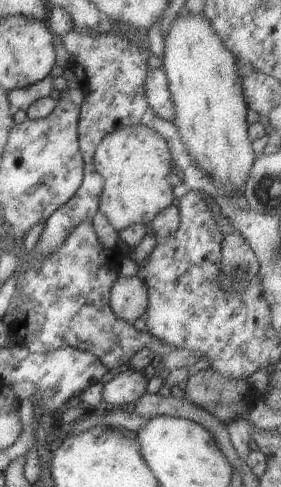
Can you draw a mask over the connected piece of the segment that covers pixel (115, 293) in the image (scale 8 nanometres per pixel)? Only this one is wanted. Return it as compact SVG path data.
M118 276L109 294L109 307L117 319L133 323L147 309L148 296L145 284L137 276Z

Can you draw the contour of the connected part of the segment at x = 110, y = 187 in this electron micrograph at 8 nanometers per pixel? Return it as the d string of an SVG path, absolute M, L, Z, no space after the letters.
M133 125L103 136L92 162L94 171L103 178L98 208L115 232L131 224L148 226L157 212L172 204L172 188L165 180L171 172L172 157L165 140L151 128Z

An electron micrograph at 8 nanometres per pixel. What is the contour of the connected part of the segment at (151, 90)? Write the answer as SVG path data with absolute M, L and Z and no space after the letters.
M162 68L150 69L143 78L143 94L147 104L156 116L173 121L173 102L168 88L168 82Z

